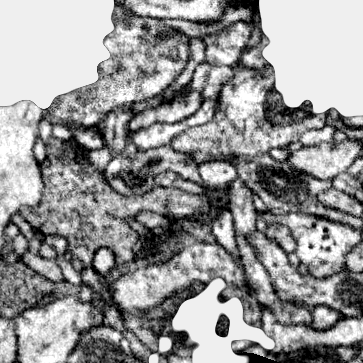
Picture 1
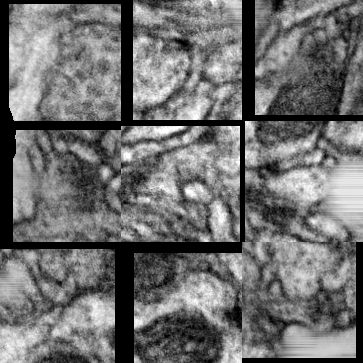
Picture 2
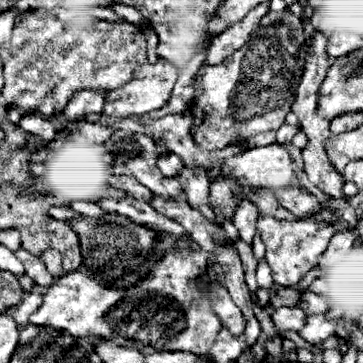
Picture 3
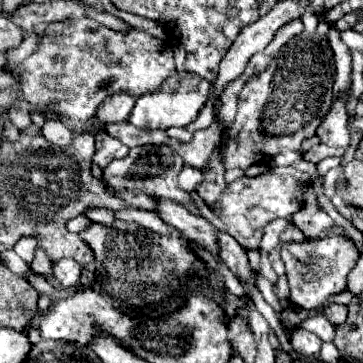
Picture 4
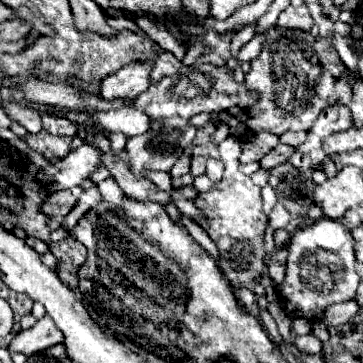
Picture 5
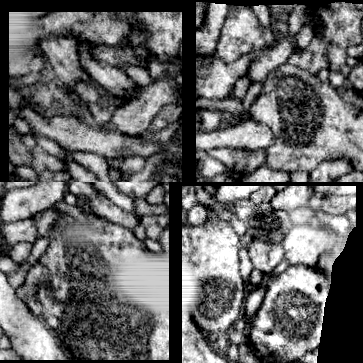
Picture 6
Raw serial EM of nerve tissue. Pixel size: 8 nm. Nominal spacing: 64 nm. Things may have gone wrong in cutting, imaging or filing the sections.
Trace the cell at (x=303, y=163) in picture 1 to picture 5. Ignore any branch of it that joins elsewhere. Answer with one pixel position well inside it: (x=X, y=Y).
(x=235, y=220)

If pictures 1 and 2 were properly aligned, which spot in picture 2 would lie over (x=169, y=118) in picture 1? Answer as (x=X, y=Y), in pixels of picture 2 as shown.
(x=155, y=137)

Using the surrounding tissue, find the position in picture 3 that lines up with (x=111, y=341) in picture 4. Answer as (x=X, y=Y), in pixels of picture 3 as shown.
(x=94, y=327)

